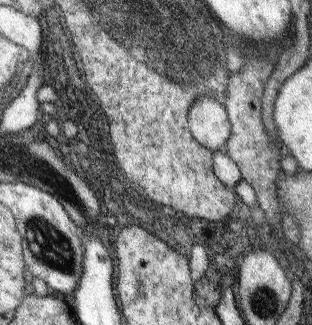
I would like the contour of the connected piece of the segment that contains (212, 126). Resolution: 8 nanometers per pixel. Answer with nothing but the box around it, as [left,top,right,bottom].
[188,95,231,153]

